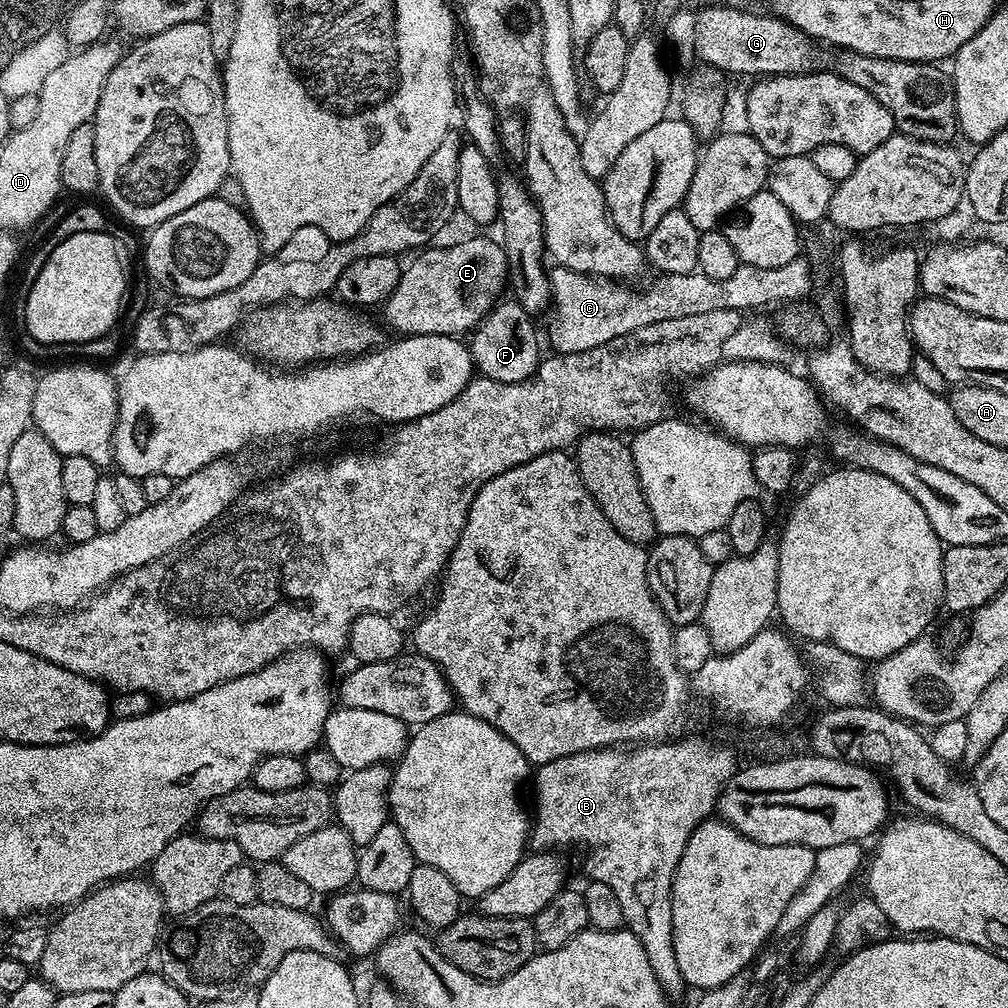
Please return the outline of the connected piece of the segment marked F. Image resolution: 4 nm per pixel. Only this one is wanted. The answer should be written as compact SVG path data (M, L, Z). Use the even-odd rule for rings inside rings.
M500 302L476 325L470 336L470 351L475 371L494 382L522 382L529 380L540 366L542 351L536 337L533 317L521 304Z

